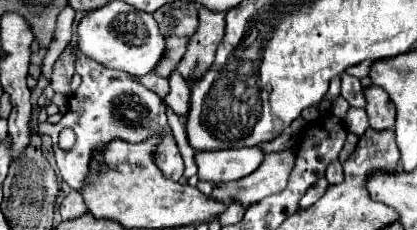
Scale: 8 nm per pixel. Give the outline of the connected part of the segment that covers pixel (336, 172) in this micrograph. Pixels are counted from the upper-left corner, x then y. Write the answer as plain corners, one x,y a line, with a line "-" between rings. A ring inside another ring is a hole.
336,160
336,162
332,162
330,166
328,166
328,170
326,170
326,180
330,182
330,184
340,184
342,180
344,180
344,174
342,174
342,164

